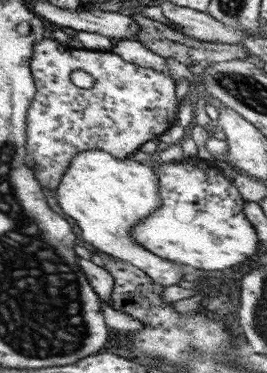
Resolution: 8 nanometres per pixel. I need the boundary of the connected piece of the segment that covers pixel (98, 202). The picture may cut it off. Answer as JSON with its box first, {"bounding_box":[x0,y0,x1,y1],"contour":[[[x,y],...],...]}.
{"bounding_box":[54,149,185,286],"contour":[[[88,149],[78,151],[70,159],[64,173],[60,175],[54,197],[60,210],[78,225],[84,242],[101,253],[139,268],[152,282],[160,286],[184,285],[185,276],[180,265],[148,253],[134,242],[129,233],[136,222],[149,216],[159,206],[157,188],[158,180],[154,174],[153,162],[139,163],[129,158],[118,159],[106,151]]]}

